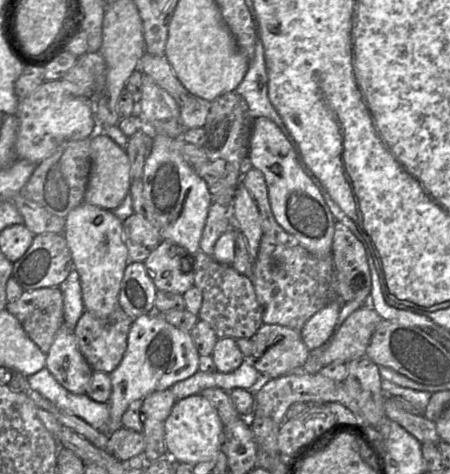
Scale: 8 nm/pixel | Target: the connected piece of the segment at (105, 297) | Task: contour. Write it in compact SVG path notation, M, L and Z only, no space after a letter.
M83 201L65 217L63 235L71 252L74 270L79 274L85 311L98 318L108 317L120 306L121 281L130 262L123 237L123 221L113 211Z

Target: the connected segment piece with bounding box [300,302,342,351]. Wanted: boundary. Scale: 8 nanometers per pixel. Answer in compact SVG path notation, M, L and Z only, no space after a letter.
M332 302L304 324L300 335L310 351L319 348L333 336L341 306L341 302Z

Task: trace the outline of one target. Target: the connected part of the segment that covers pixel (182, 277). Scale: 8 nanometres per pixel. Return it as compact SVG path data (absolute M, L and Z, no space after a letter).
M162 240L143 263L157 290L183 295L194 286L193 265L190 264L190 270L184 272L182 257L175 253L172 246L178 245Z

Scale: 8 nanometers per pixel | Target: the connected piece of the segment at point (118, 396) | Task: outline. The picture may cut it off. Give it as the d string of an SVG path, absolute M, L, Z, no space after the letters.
M152 312L134 319L127 338L125 354L117 368L109 374L112 391L108 401L110 417L105 433L112 433L123 427L122 417L134 400L143 400L155 391L170 389L175 383L185 380L199 371L200 355L189 332L184 332L168 323L161 314Z

